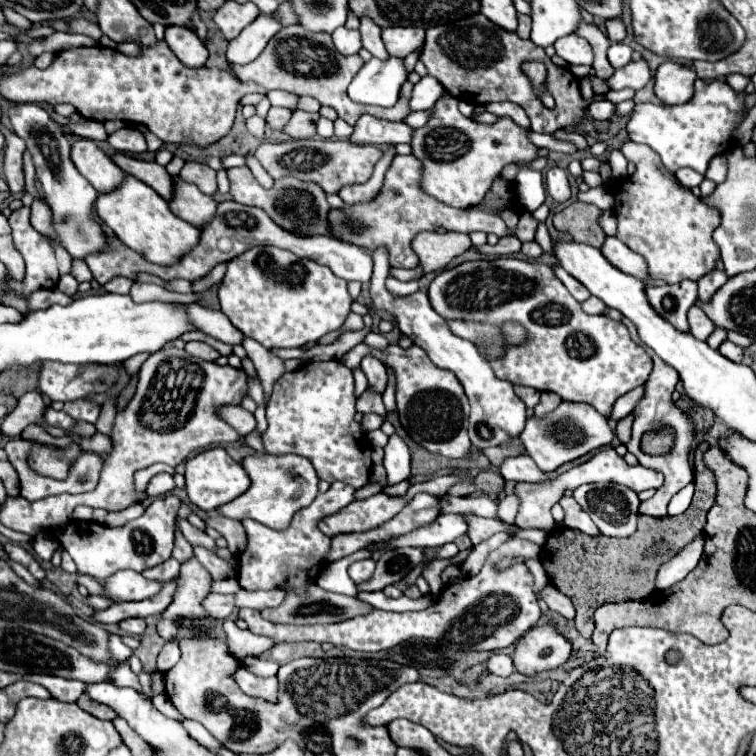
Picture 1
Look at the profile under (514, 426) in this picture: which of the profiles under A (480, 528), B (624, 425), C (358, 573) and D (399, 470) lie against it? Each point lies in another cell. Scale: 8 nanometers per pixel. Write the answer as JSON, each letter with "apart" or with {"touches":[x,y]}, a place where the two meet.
{"A":"apart","B":"apart","C":"apart","D":"apart"}

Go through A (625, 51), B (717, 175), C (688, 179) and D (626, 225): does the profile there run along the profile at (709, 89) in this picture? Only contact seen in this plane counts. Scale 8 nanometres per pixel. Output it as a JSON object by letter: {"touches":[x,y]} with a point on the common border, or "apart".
{"A":"apart","B":{"touches":[710,161]},"C":{"touches":[692,168]},"D":{"touches":[654,152]}}

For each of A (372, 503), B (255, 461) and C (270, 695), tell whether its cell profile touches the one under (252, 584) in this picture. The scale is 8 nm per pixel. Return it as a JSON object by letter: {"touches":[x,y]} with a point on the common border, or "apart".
{"A":{"touches":[328,515]},"B":{"touches":[283,528]},"C":"apart"}

